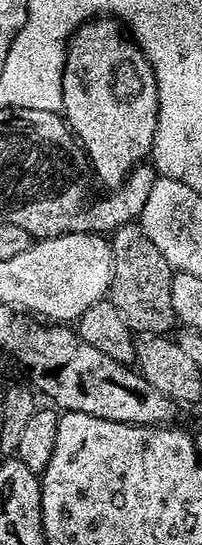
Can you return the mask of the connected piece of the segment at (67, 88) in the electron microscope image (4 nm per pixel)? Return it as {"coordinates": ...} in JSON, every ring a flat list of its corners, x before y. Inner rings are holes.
{"coordinates":[[101,16,76,29,68,43,68,55,64,61,62,113,86,155,87,165,88,162,92,165,91,173,94,178,96,173,104,188,123,184,129,172,151,155,154,132,158,128,158,84,150,60,125,33,119,21]]}

